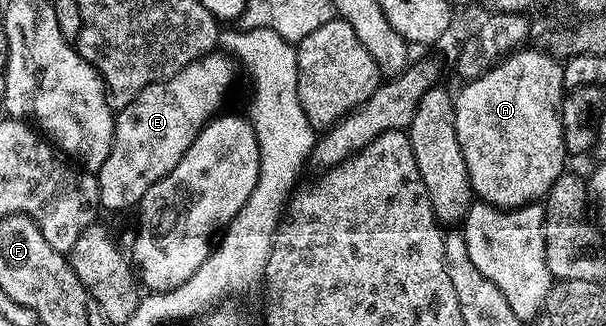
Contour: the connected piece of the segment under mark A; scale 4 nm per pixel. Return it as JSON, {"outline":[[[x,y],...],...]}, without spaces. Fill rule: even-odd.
{"outline":[[[525,49],[510,53],[479,77],[470,79],[465,85],[467,87],[453,98],[457,140],[460,142],[474,197],[502,208],[538,203],[565,170],[563,121],[559,119],[565,93],[563,68],[550,53],[541,54],[537,50]]]}

